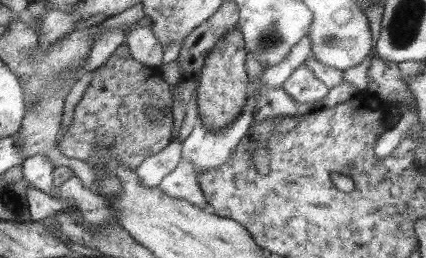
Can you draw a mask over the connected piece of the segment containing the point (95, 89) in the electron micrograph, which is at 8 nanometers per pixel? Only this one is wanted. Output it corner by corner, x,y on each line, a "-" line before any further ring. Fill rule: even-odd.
125,43
118,46
112,56
91,73
92,80
82,93
77,105
73,107
72,121
61,139
59,151
72,160
86,161
92,166
99,155
99,150
102,147
105,149
110,147
114,150
115,159
118,159
120,164
140,171
146,157
160,152
170,142
172,128
170,106
173,101
170,86
162,80
158,67
147,67
134,60
-
148,105
159,110
157,120
145,118
143,112

